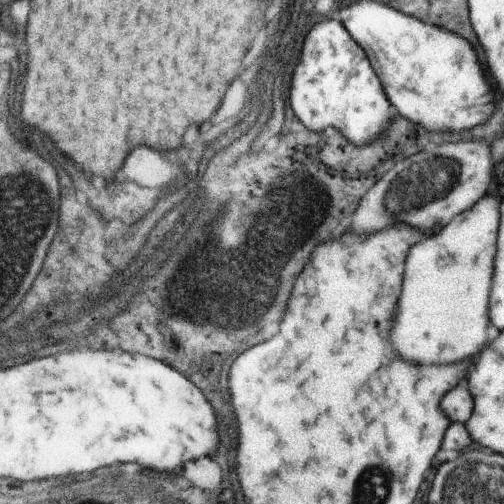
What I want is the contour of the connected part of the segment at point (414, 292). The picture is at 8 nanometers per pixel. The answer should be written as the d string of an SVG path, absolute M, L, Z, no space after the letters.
M488 194L488 198L476 202L471 209L460 213L448 225L443 226L440 234L434 238L426 238L412 250L412 258L408 258L408 282L404 282L404 298L400 298L400 314L396 314L396 330L392 330L392 342L396 342L396 350L408 358L408 362L418 362L418 364L454 364L464 358L472 358L474 354L480 354L488 342L492 342L492 320L488 314L488 292L490 292L490 280L492 280L492 264L494 264L494 252L496 252L496 232L500 230L500 206L502 205L501 196Z

